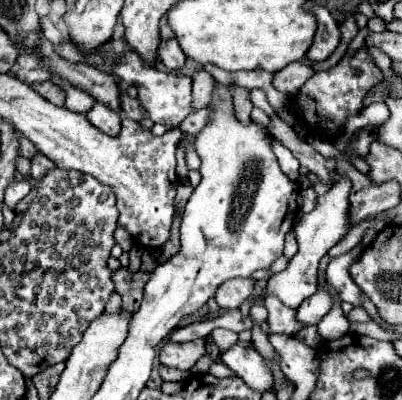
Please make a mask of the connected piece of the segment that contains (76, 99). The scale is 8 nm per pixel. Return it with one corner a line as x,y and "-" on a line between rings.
58,74
52,76
50,80
64,90
64,94
66,94
64,108
68,108
68,110
72,110
72,112
76,112
76,114
86,114
86,112
94,106
94,98
92,98
88,92
72,86
72,84
70,84
68,80
64,80
64,78
58,78

